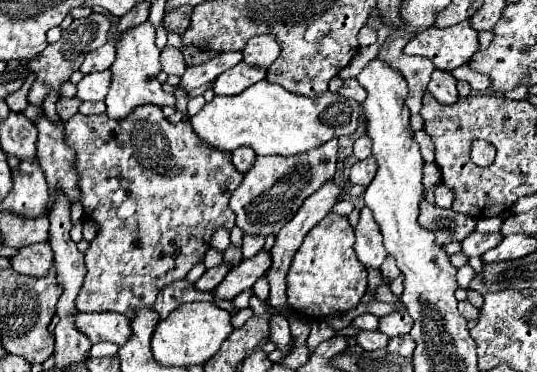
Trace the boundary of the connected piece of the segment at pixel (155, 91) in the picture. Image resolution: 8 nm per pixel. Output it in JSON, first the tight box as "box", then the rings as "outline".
{"box":[105,21,175,119],"outline":[[[149,21],[131,27],[129,31],[125,31],[125,35],[121,35],[117,43],[117,59],[113,61],[109,71],[111,71],[111,87],[105,105],[111,119],[123,119],[143,103],[155,103],[155,105],[175,103],[175,95],[165,93],[161,83],[157,81],[157,75],[161,73],[161,63],[159,63],[159,49],[155,47],[155,27]]]}

